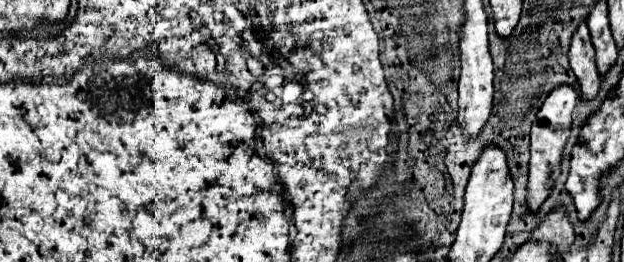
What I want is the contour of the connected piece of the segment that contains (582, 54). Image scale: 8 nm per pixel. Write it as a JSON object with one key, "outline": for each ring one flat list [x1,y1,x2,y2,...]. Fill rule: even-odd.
{"outline":[[582,21,578,25,578,29,572,33,568,59,570,59,570,67,576,75,576,79,580,83,580,91,582,91,584,99,592,99,600,87,600,73,596,69,594,55,596,55,596,49,592,45,588,25,586,25,586,21]]}

